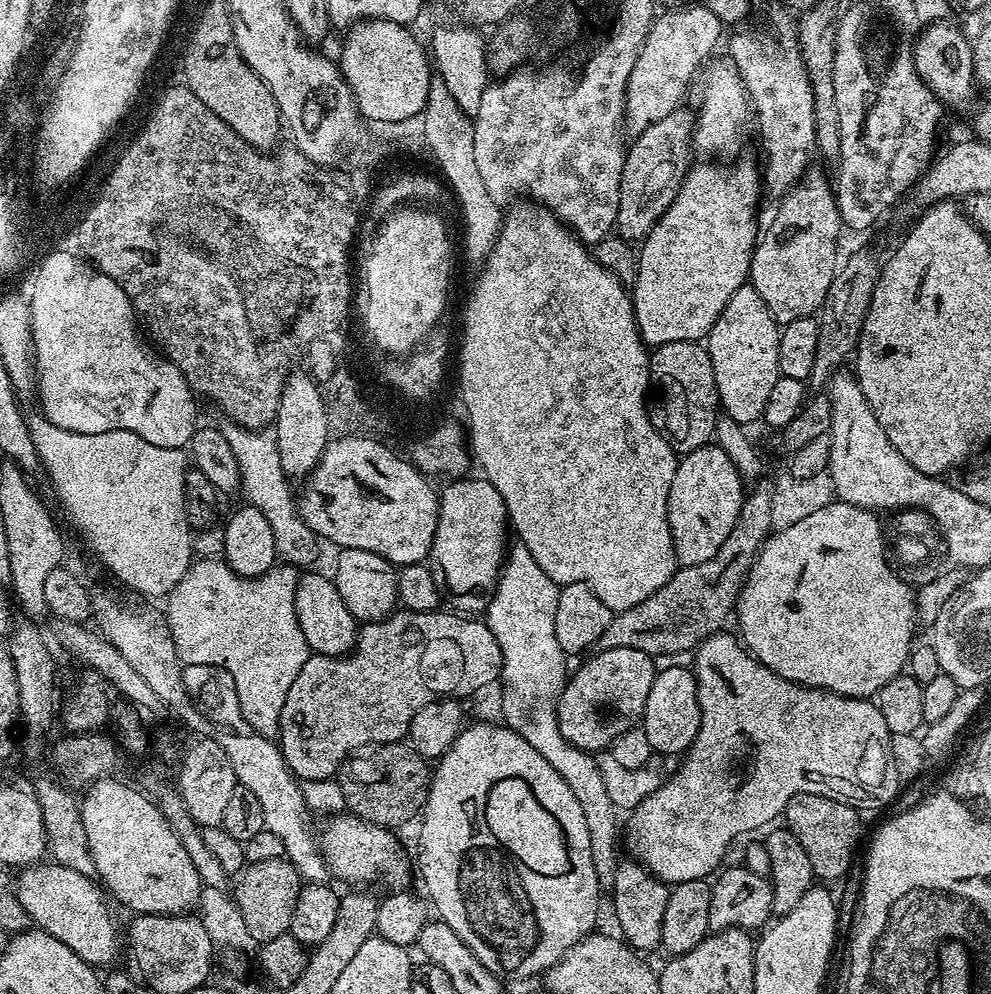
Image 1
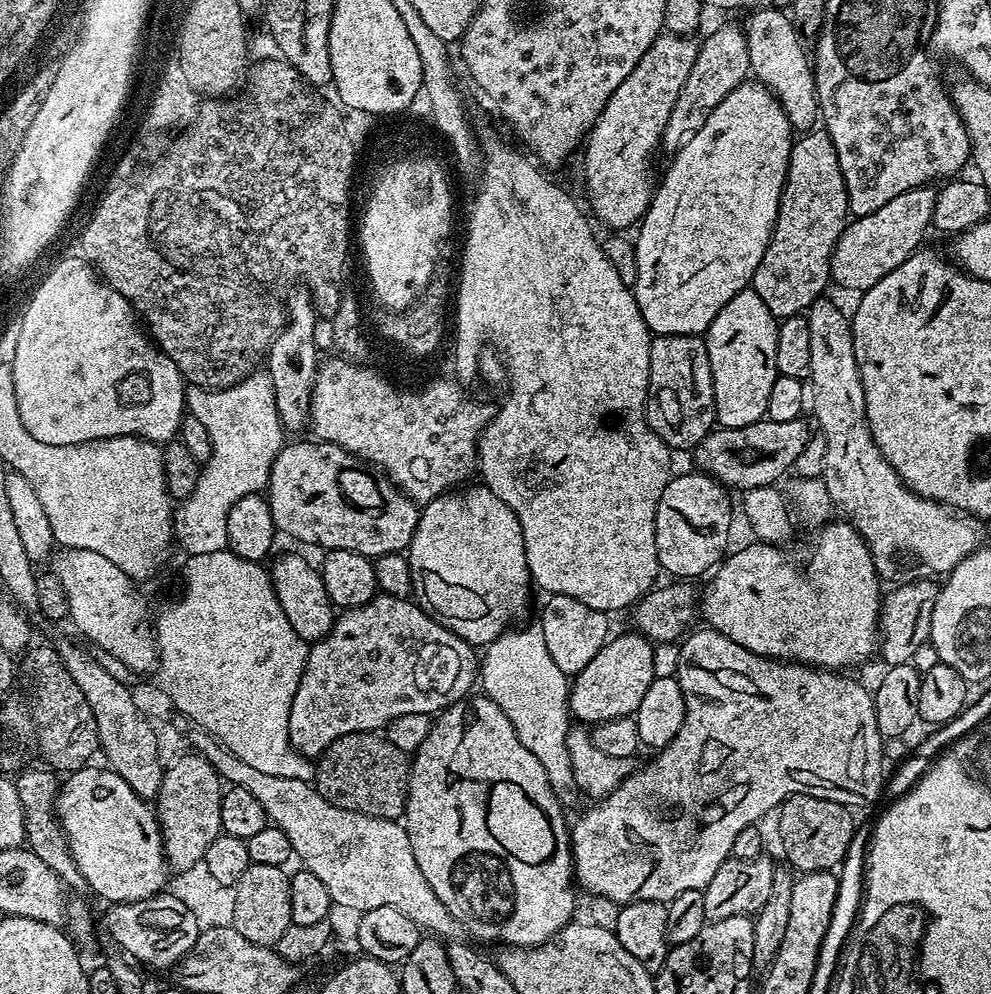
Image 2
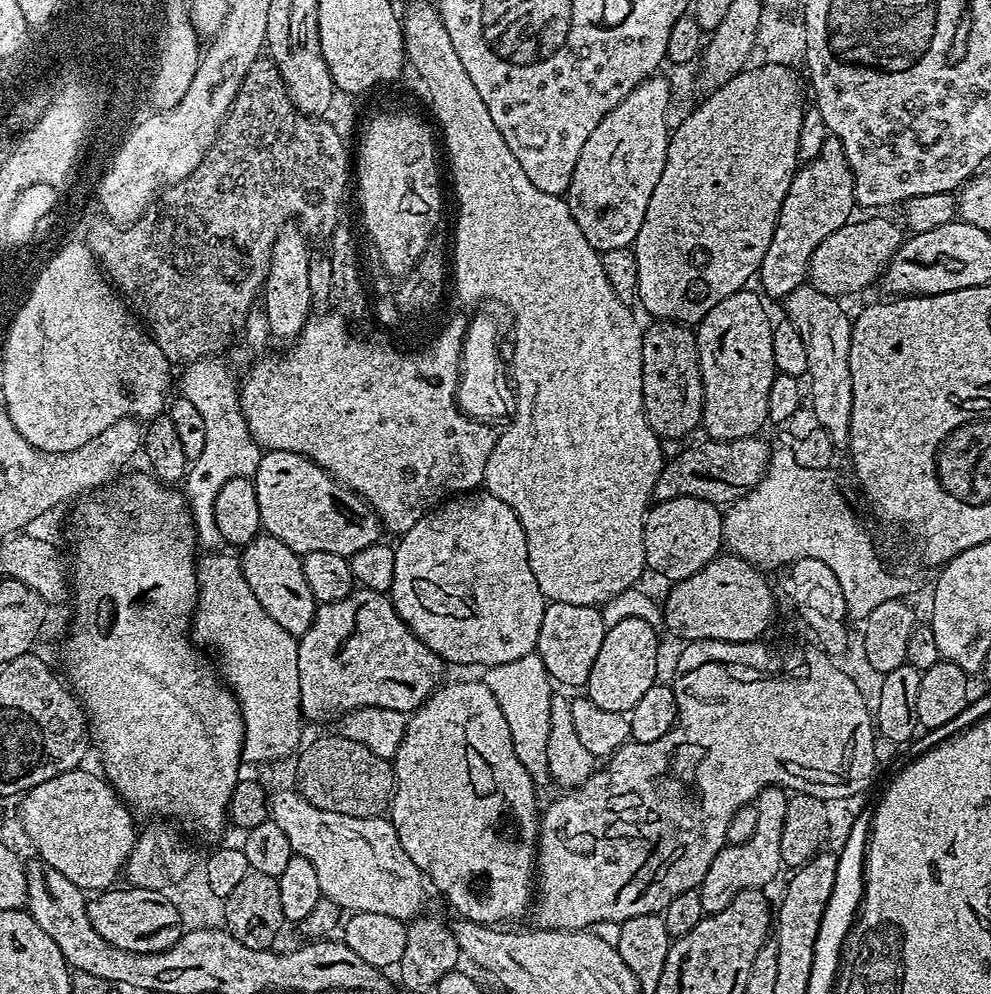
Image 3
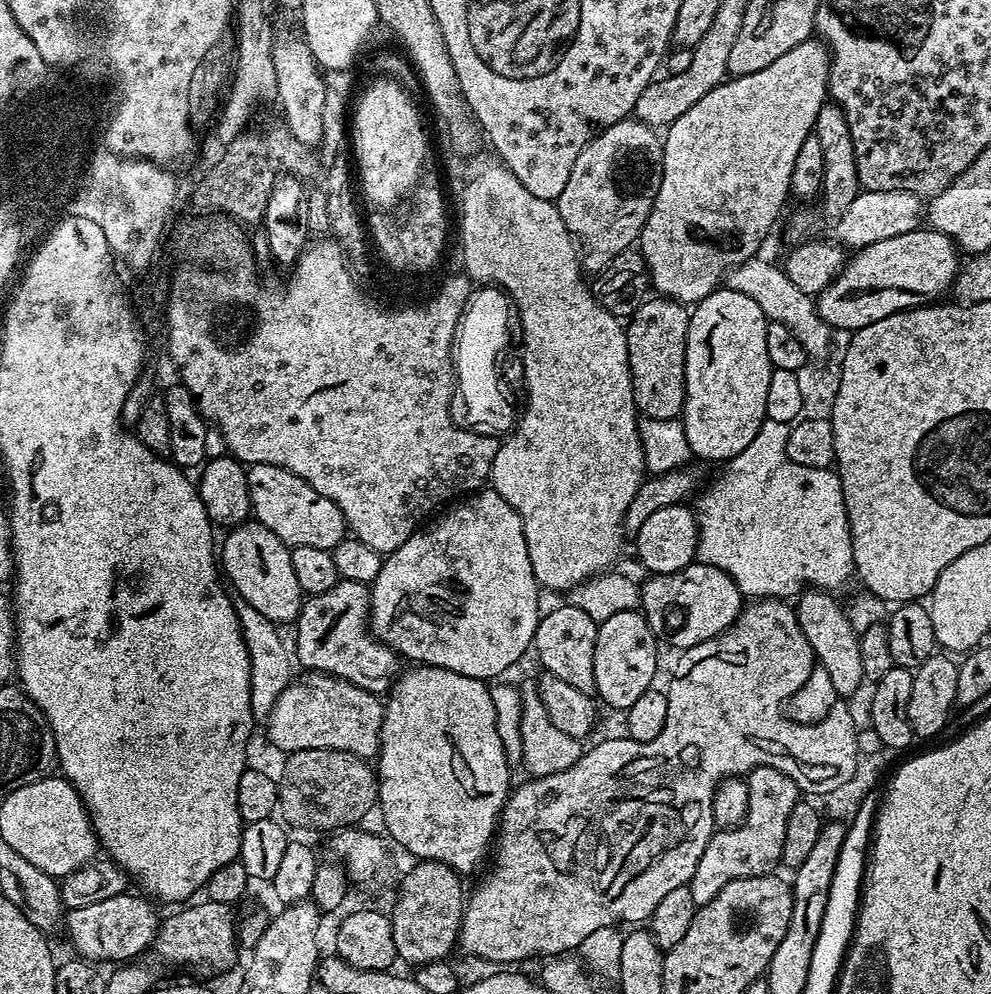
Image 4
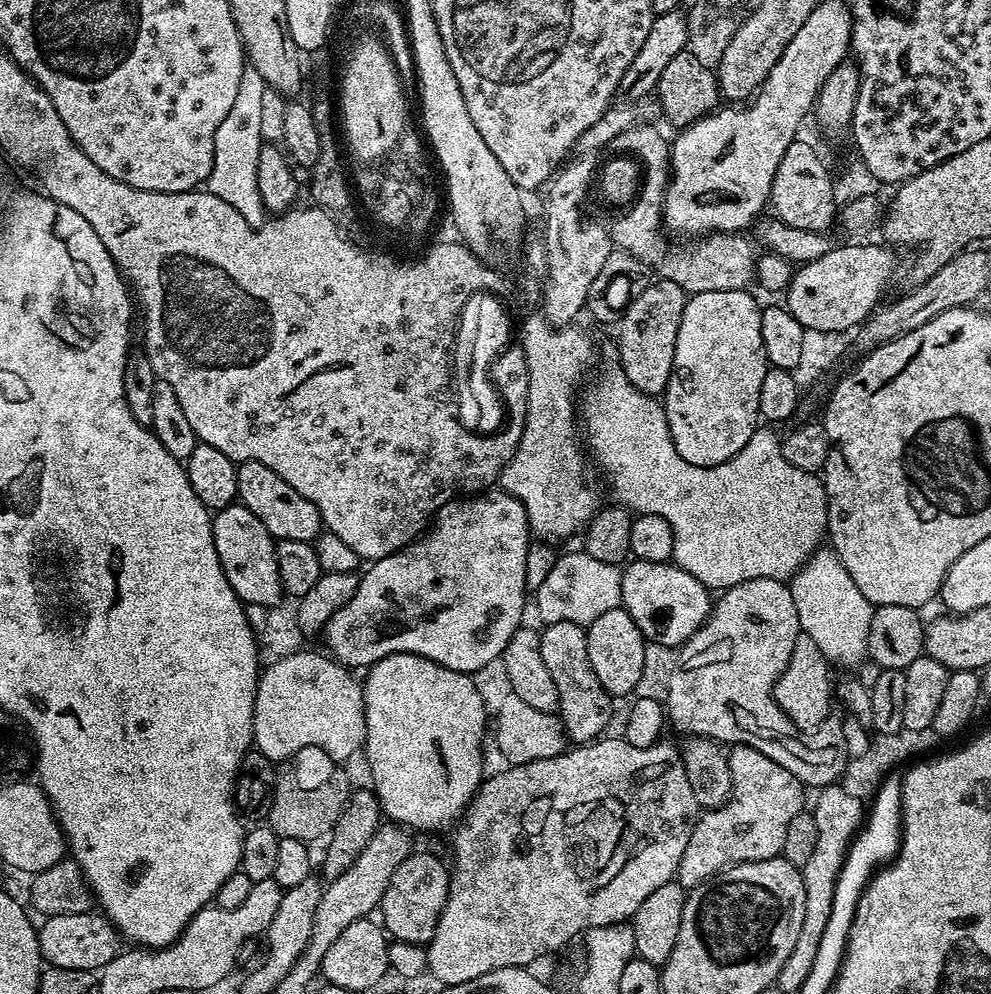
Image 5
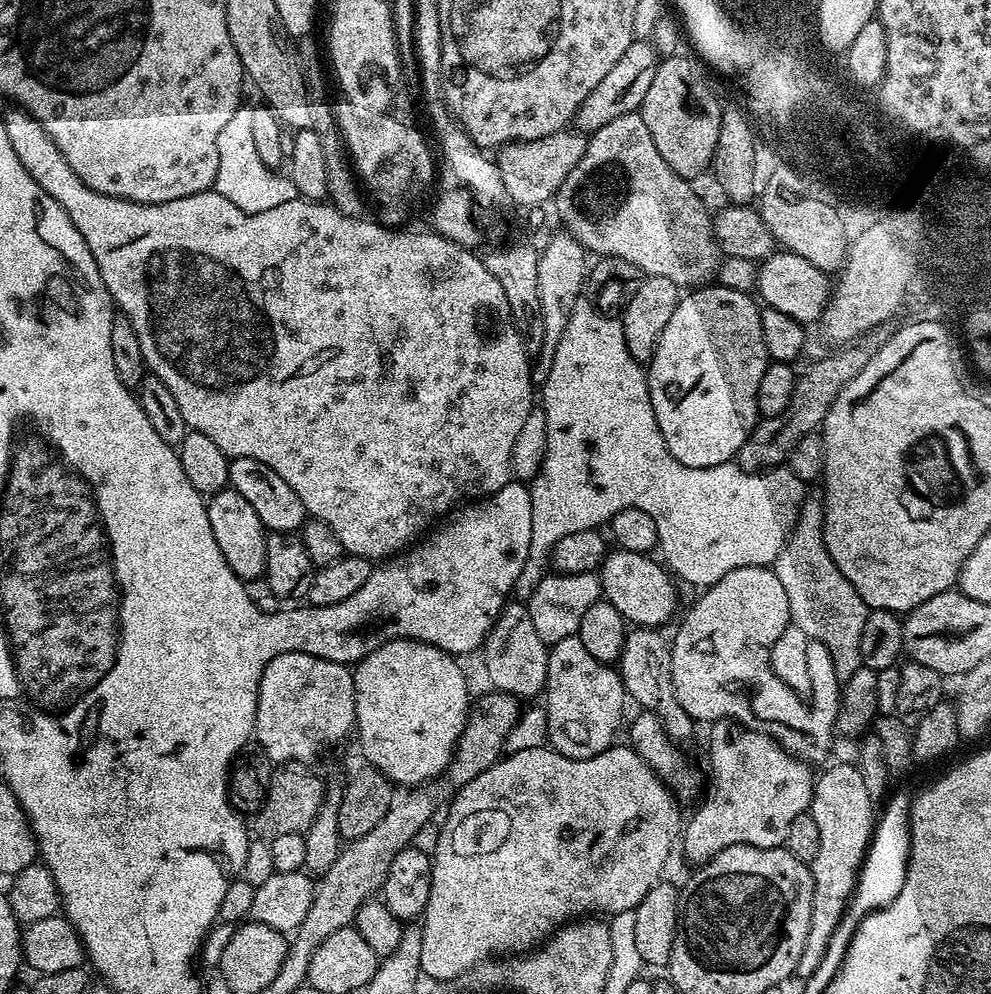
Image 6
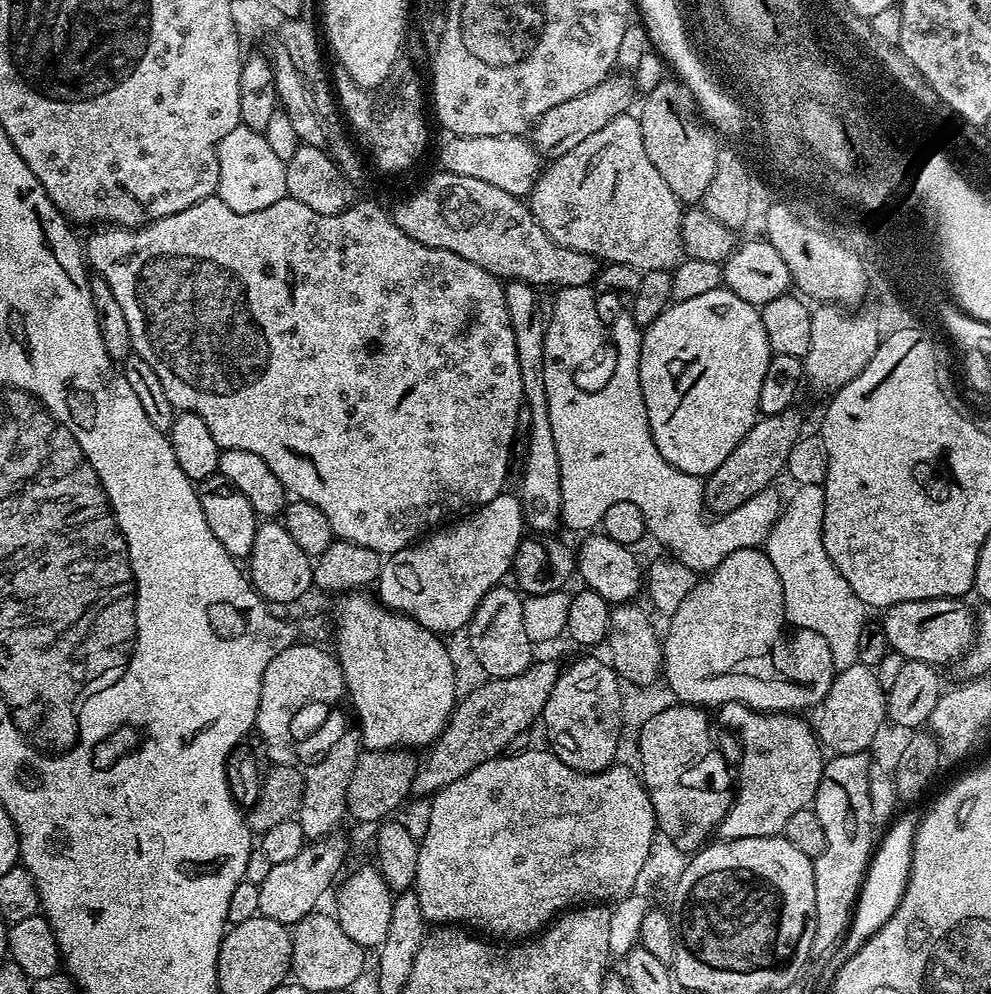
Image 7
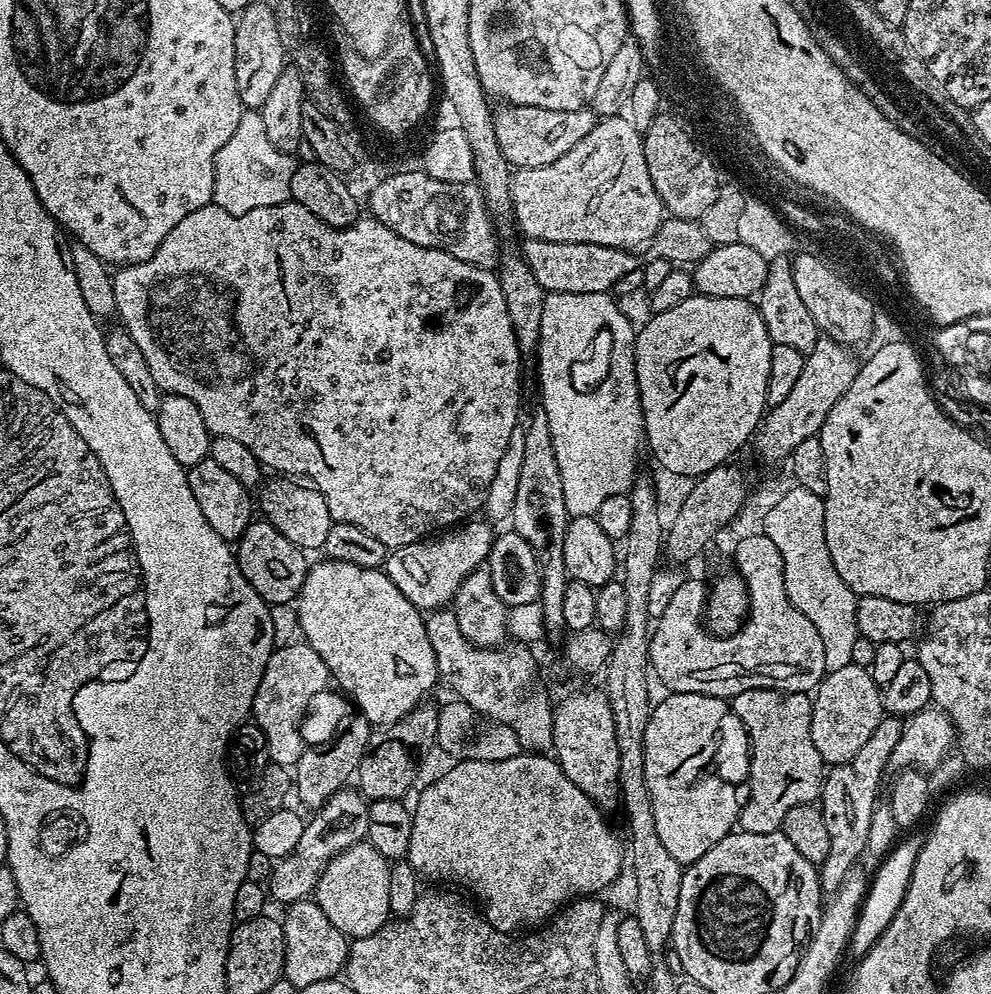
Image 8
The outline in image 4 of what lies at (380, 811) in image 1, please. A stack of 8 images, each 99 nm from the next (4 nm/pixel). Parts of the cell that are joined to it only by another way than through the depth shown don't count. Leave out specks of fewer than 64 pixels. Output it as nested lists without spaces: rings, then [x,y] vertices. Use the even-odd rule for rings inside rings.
[[[307,748],[285,760],[284,773],[278,776],[278,812],[285,825],[339,830],[359,825],[360,819],[377,807],[378,777],[367,759],[342,750]]]

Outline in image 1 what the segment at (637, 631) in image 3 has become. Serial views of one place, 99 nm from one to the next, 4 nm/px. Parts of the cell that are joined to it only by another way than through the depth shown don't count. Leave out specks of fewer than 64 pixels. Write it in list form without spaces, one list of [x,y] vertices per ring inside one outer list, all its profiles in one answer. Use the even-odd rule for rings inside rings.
[[[629,648],[596,652],[587,659],[567,677],[556,704],[556,713],[566,742],[584,752],[600,754],[611,749],[612,743],[626,734],[626,730],[643,721],[646,698],[650,694],[650,686],[654,686],[658,668],[652,665],[655,664],[653,657],[642,650]]]

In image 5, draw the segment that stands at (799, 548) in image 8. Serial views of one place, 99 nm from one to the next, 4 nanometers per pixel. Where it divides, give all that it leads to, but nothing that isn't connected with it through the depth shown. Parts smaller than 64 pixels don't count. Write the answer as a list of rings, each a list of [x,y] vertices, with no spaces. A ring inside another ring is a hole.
[[[831,547],[817,548],[792,575],[790,587],[801,633],[814,638],[829,665],[841,664],[844,668],[855,669],[863,664],[868,655],[870,618],[874,606],[864,597],[862,590],[854,586],[854,578],[846,574],[846,566],[842,566]]]

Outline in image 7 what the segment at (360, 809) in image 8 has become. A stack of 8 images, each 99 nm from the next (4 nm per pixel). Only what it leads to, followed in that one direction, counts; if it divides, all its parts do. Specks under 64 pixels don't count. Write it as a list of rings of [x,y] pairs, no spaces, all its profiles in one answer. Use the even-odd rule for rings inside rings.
[[[333,834],[325,836],[322,840],[305,843],[304,849],[297,856],[272,865],[270,874],[266,874],[266,882],[259,885],[260,915],[274,918],[274,922],[294,926],[302,918],[317,911],[321,907],[320,899],[327,894],[328,887],[337,883],[336,875],[339,874],[347,856],[347,842],[340,834]]]

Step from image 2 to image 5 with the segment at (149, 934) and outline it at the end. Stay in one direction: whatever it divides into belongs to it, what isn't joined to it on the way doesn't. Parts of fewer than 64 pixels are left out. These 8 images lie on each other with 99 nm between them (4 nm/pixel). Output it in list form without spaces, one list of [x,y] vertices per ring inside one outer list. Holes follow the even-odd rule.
[[[93,910],[82,914],[58,914],[39,925],[36,937],[40,959],[45,965],[62,970],[96,972],[108,965],[122,948],[122,937],[108,917]]]

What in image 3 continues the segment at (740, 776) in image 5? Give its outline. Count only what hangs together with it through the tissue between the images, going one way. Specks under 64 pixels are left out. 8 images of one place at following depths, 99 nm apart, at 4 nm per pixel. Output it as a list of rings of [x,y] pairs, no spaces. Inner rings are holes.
[[[766,788],[754,801],[758,810],[758,830],[754,838],[741,844],[725,843],[724,849],[710,862],[706,878],[698,889],[702,898],[702,910],[711,914],[730,906],[733,896],[748,888],[763,889],[779,872],[782,872],[782,822],[786,818],[789,793],[782,788]]]

